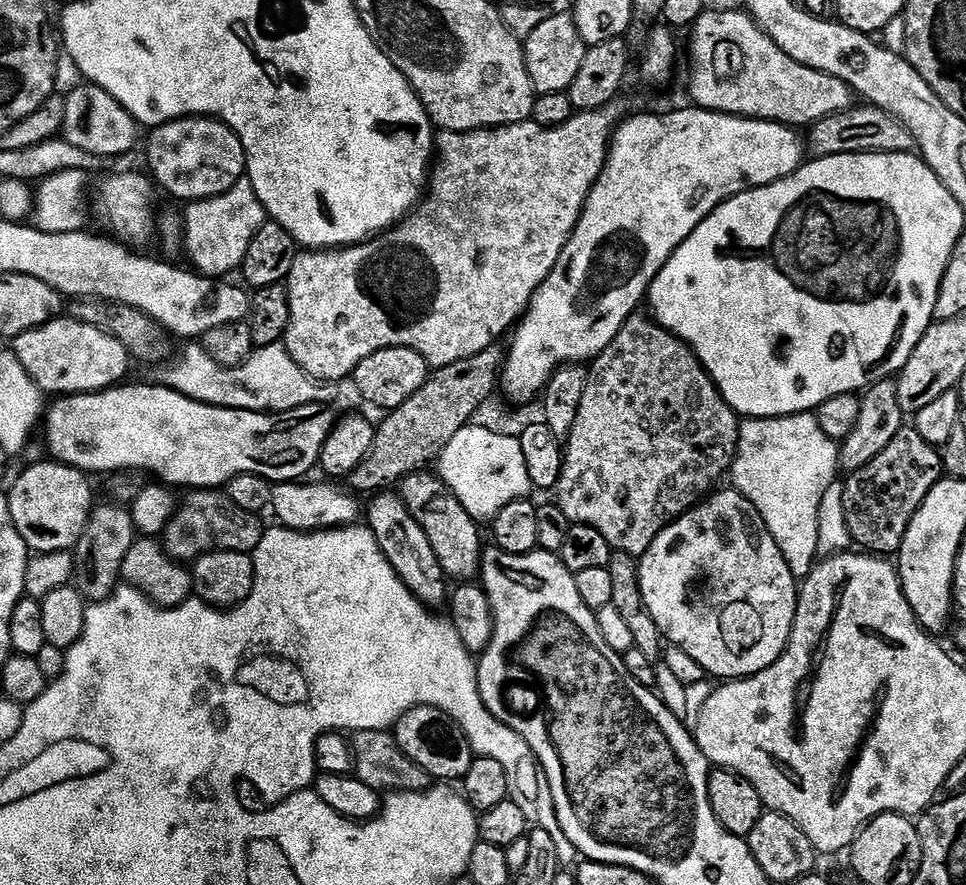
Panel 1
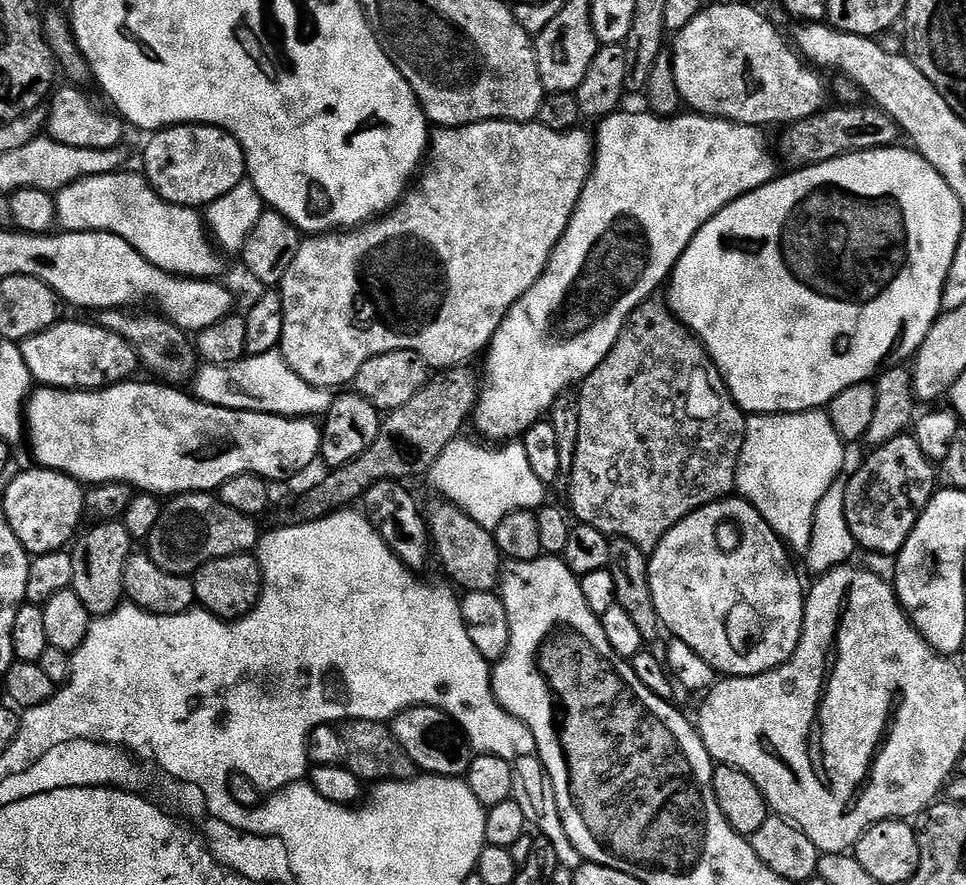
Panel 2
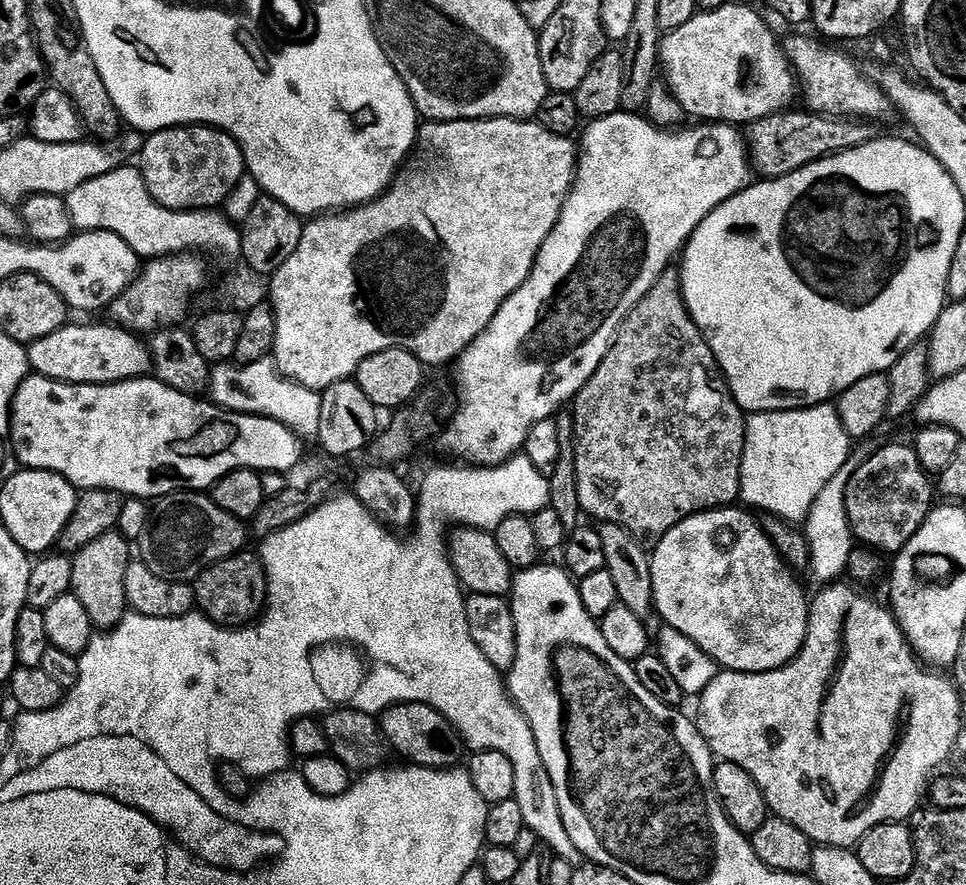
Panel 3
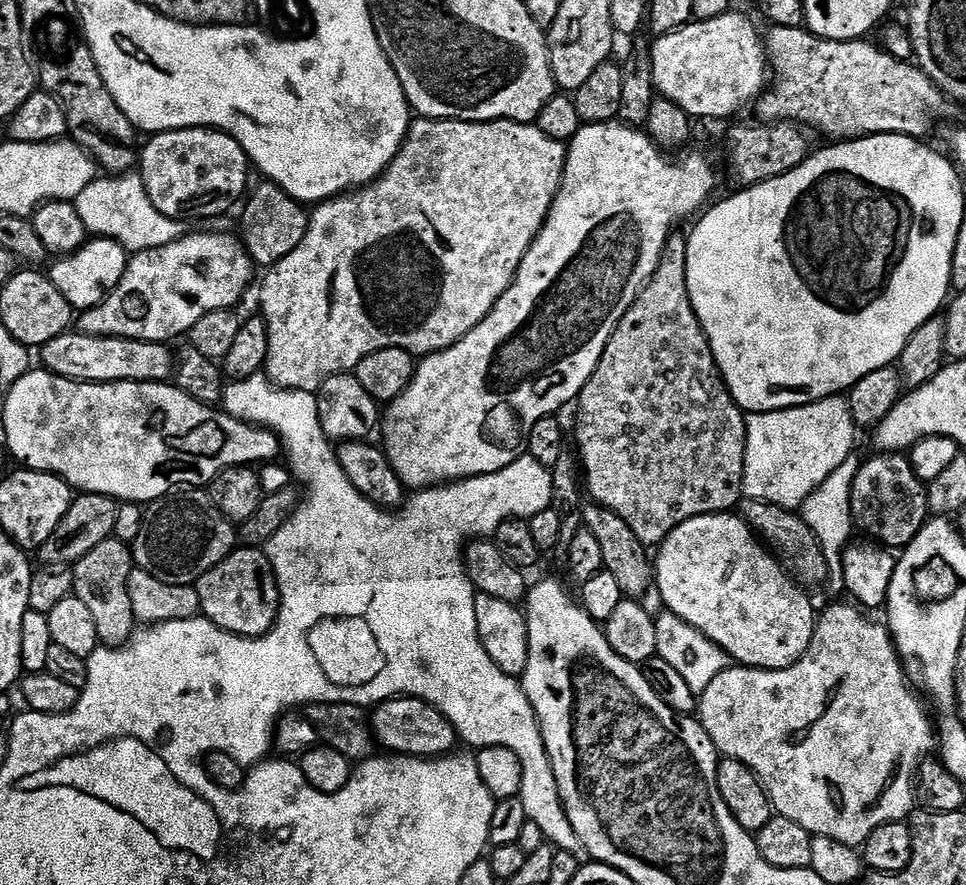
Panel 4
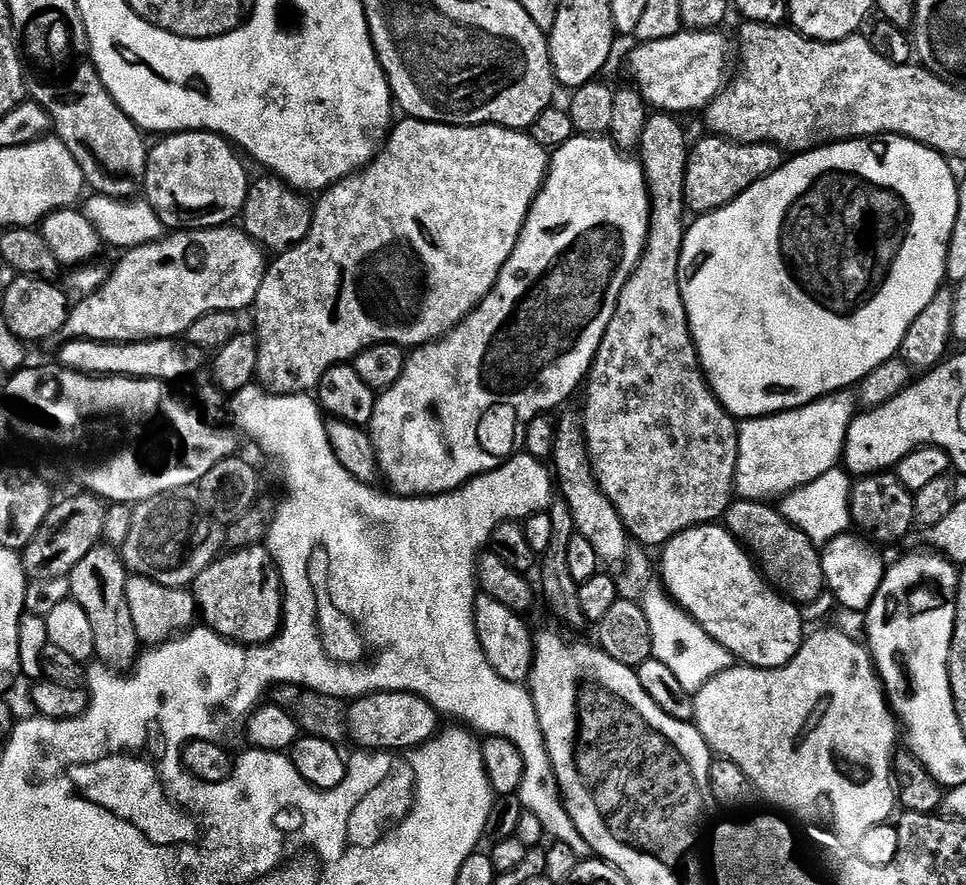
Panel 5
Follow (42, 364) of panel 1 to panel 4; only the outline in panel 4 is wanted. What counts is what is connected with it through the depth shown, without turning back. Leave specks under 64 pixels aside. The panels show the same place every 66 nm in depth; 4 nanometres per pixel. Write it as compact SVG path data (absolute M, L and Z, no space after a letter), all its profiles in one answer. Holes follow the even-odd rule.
M69 330L44 344L43 367L62 378L83 380L86 384L117 384L119 380L158 384L167 381L174 372L174 352L168 348L171 347L167 343L155 344L117 336L91 336L79 330Z

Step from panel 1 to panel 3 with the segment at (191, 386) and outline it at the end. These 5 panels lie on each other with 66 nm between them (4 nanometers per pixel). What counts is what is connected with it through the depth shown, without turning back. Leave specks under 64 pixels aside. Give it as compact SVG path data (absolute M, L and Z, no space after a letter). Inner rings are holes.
M265 358L245 365L227 364L213 367L210 396L221 408L228 411L281 421L302 438L314 438L320 433L323 397L315 389L303 387L281 375L273 359Z

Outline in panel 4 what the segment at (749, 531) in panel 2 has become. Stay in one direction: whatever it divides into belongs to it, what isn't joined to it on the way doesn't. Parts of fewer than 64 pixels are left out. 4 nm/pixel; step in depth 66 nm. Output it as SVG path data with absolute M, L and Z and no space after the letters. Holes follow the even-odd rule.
M735 511L711 512L705 516L690 518L686 522L682 522L682 526L675 528L672 533L664 539L664 543L659 545L657 552L660 553L654 556L654 588L655 591L660 591L660 596L664 599L663 607L667 609L667 611L673 612L678 618L682 618L682 622L686 622L690 626L697 628L706 638L710 638L710 642L714 642L723 652L728 653L729 657L731 657L737 665L745 668L782 670L783 668L790 667L794 662L798 662L808 653L808 647L814 638L814 630L816 629L818 619L818 608L812 605L811 598L807 596L809 593L788 575L785 571L784 564L761 543L757 533L753 531L751 525L749 525L740 514L737 514Z

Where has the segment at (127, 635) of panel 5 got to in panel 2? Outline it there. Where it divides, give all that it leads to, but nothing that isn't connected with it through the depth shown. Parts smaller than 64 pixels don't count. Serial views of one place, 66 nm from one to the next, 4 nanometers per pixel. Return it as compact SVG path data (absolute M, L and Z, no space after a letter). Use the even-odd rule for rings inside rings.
M100 522L92 527L96 528L90 529L88 533L85 531L71 549L74 558L74 582L71 591L82 598L88 615L95 618L108 616L125 603L124 564L134 554L134 541L122 522Z

